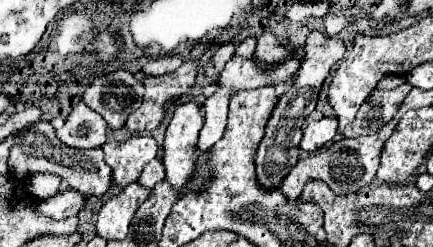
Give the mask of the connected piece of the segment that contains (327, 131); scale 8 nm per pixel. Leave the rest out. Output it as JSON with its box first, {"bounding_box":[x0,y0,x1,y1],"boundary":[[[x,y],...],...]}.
{"bounding_box":[300,117,338,151],"boundary":[[[324,117],[316,123],[310,123],[304,131],[304,137],[300,141],[300,147],[304,151],[316,151],[320,149],[324,143],[332,141],[332,137],[336,135],[338,129],[338,119],[336,117]]]}

